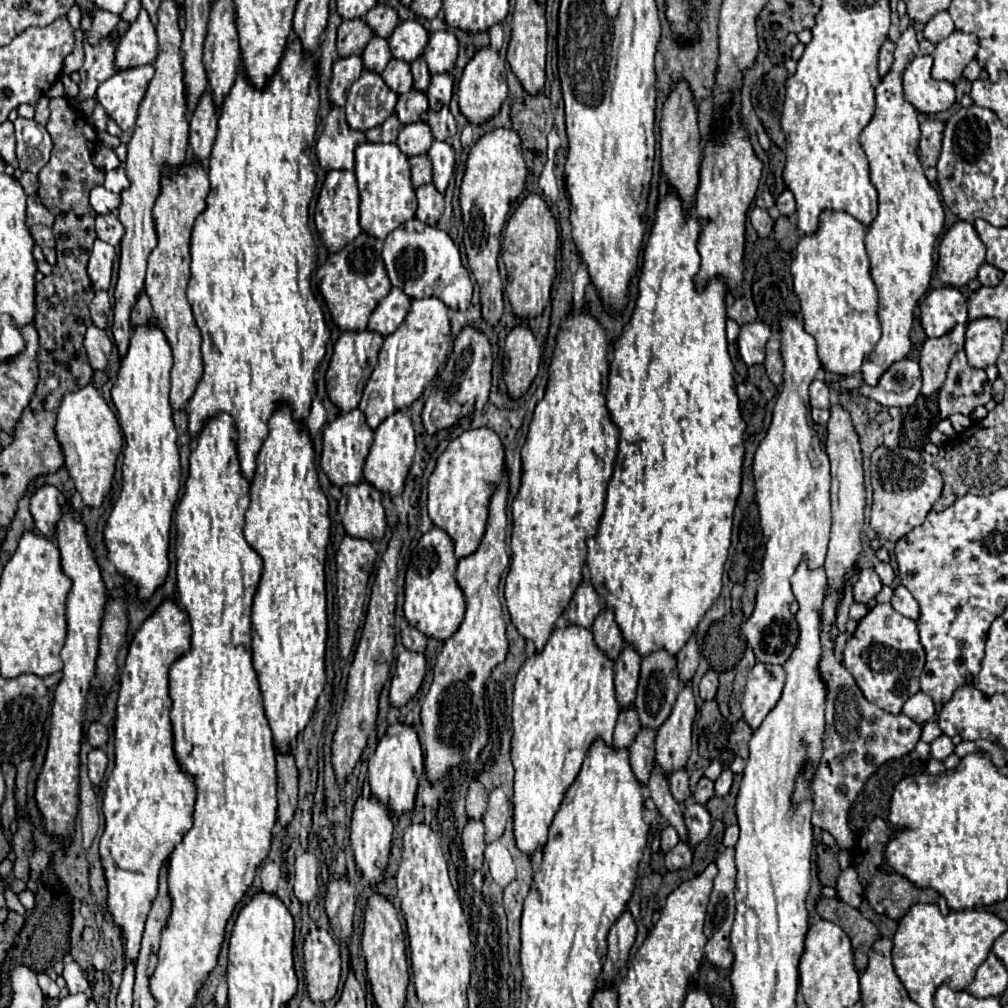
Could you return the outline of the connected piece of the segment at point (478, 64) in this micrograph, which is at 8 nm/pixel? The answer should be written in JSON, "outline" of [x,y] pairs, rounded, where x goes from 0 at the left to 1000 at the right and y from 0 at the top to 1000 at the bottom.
{"outline":[[[477,47],[469,59],[463,63],[457,80],[455,80],[455,106],[457,112],[463,116],[465,122],[479,122],[487,114],[493,112],[493,108],[503,98],[503,70],[501,63],[495,57],[495,53],[489,47]]]}

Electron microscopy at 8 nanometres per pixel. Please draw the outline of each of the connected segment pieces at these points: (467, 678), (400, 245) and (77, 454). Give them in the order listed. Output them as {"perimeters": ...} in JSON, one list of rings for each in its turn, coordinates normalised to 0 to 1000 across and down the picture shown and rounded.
{"perimeters":[[[[503,479],[493,481],[485,499],[483,527],[477,541],[465,553],[459,553],[453,563],[453,578],[461,588],[463,606],[457,622],[445,632],[434,650],[430,662],[430,680],[418,701],[418,717],[422,727],[422,769],[426,775],[438,773],[449,759],[459,753],[471,755],[483,737],[483,717],[479,707],[479,680],[489,662],[503,650],[503,630],[499,602],[495,594],[497,568],[505,561],[503,549]]],[[[414,215],[396,223],[382,237],[380,259],[388,277],[388,283],[398,285],[408,297],[418,295],[434,295],[447,307],[461,309],[465,305],[469,293],[469,281],[465,269],[457,261],[455,245],[449,237],[428,223],[414,219]]],[[[88,380],[63,394],[57,410],[55,430],[64,453],[64,463],[68,467],[74,485],[80,489],[84,501],[98,503],[102,493],[110,485],[110,477],[114,471],[114,457],[122,441],[120,424],[116,420],[114,410],[110,408],[102,392]]]]}

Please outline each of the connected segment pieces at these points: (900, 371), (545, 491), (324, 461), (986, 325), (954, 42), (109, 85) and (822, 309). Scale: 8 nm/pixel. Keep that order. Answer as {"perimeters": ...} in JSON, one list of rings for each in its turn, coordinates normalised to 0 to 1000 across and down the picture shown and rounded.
{"perimeters":[[[[896,356],[876,370],[870,384],[862,384],[850,374],[840,374],[826,380],[824,386],[850,386],[854,392],[860,392],[878,404],[902,404],[908,400],[914,386],[914,366],[910,358]]],[[[580,309],[566,311],[553,332],[553,344],[547,358],[547,376],[541,394],[531,404],[523,438],[517,445],[519,473],[513,495],[509,497],[509,531],[507,531],[507,564],[501,576],[501,596],[507,618],[535,648],[545,636],[555,612],[568,594],[568,584],[578,576],[578,561],[582,555],[582,537],[590,533],[600,501],[600,485],[608,471],[614,426],[608,422],[600,404],[604,356],[602,336],[594,320]]],[[[350,406],[346,410],[338,410],[330,420],[326,420],[320,428],[320,451],[318,451],[318,463],[328,475],[330,481],[340,483],[344,479],[356,479],[358,467],[362,461],[362,453],[366,449],[366,441],[370,439],[370,428],[362,420],[362,412],[356,406]]],[[[973,314],[959,320],[957,350],[963,364],[979,366],[987,362],[995,342],[995,322],[985,314]]],[[[945,31],[941,37],[930,43],[926,51],[926,68],[924,76],[926,78],[936,78],[941,82],[947,82],[959,63],[967,59],[971,49],[969,35],[965,33],[955,33],[955,31]]],[[[138,64],[116,70],[112,76],[102,80],[96,88],[96,98],[114,122],[126,130],[134,124],[136,106],[144,94],[146,82],[150,80],[152,64]]],[[[816,209],[811,229],[797,233],[791,243],[791,253],[785,261],[787,289],[793,295],[799,328],[811,338],[811,350],[820,368],[832,372],[848,372],[854,368],[856,354],[866,348],[874,334],[870,316],[870,287],[862,273],[862,257],[858,251],[858,223],[838,209]]]]}

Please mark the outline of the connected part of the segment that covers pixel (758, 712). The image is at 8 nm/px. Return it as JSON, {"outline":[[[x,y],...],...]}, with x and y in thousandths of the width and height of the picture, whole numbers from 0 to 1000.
{"outline":[[[751,658],[741,670],[741,680],[735,695],[737,713],[749,725],[751,719],[765,707],[767,699],[775,693],[775,684],[779,678],[779,664],[775,660]]]}

